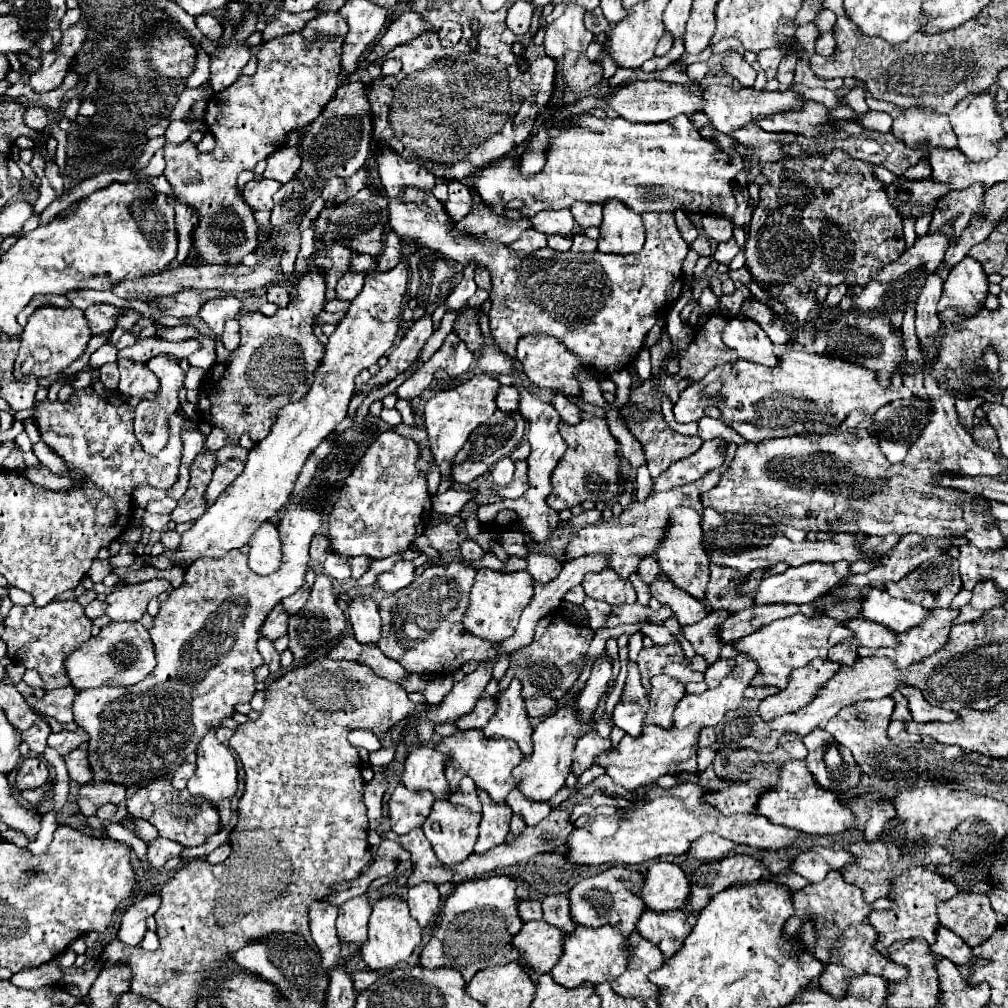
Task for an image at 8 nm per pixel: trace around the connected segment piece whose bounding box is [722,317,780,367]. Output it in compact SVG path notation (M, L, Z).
M730 319L724 327L722 341L738 353L740 359L752 361L752 363L764 363L768 367L780 365L780 359L774 355L774 345L768 339L768 335L762 331L762 327L756 321L740 321Z

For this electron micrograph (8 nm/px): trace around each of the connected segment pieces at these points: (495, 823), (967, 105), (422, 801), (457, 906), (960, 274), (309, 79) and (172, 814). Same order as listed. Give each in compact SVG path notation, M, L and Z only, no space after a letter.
M478 789L478 799L482 803L482 821L480 821L480 837L474 847L476 853L486 853L506 841L510 833L512 809L506 803L490 801L490 795Z
M968 95L948 113L948 117L958 137L958 149L966 155L968 161L984 161L994 157L998 143L1006 137L1002 129L1002 117L996 113L994 95Z
M400 783L388 801L392 831L398 835L406 835L416 827L422 827L422 823L430 815L432 803L434 795L428 789L412 791Z
M490 877L460 883L444 901L440 925L436 925L430 943L424 947L420 965L426 969L452 967L460 971L466 981L470 981L484 967L516 961L518 949L512 945L512 939L524 925L518 913L518 903L516 881L510 877Z
M964 257L958 265L952 267L948 279L944 281L938 311L954 307L958 309L960 315L974 315L984 305L986 295L988 295L988 277L982 265L972 257Z
M298 33L282 35L270 39L258 53L258 71L254 75L242 75L230 89L214 93L208 101L206 109L206 125L210 133L216 137L216 147L210 153L200 153L194 143L182 145L164 145L166 169L164 175L172 185L178 201L190 207L198 215L198 223L194 227L194 251L196 259L204 265L238 265L242 257L256 251L258 247L258 225L254 221L254 211L246 205L242 191L236 185L238 175L244 169L254 169L258 161L266 159L270 153L280 149L286 143L286 133L290 129L298 129L310 121L314 121L326 101L334 97L338 89L338 73L342 63L342 37L324 37L316 43L306 43Z
M158 779L146 787L136 789L126 799L126 807L132 817L142 817L142 819L150 821L158 829L160 837L176 841L184 847L202 845L212 833L220 831L218 811L208 801L202 801L198 797L190 797L188 789L184 789L184 791L174 789L168 779Z

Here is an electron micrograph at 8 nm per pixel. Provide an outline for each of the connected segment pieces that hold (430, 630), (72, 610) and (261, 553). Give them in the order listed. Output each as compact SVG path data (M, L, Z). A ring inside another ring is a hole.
M444 563L426 567L408 587L380 601L382 641L378 647L400 661L410 673L454 673L466 661L480 661L494 653L492 643L482 641L462 629L462 613L468 605L468 593L474 585L474 569L462 563Z
M54 601L46 607L36 605L14 605L4 621L4 641L8 645L8 657L18 663L26 663L30 669L36 669L44 681L44 689L52 691L58 687L70 685L70 679L64 671L64 659L78 649L84 641L90 639L90 627L92 621L84 615L84 607L74 601ZM30 659L36 659L36 667Z
M266 523L254 537L248 541L250 543L250 569L258 575L272 575L280 569L282 565L282 543L280 535L274 525Z

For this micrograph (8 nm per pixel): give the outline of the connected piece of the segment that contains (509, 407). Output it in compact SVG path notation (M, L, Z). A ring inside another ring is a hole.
M502 387L498 391L498 409L500 411L518 411L520 403L520 391L514 387Z

